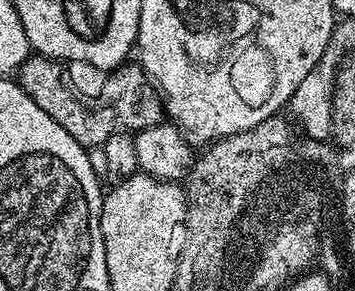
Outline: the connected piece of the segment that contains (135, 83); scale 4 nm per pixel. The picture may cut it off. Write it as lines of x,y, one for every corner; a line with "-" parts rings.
42,56
28,57
27,61
17,71
17,81
22,90
32,98
73,140
77,140
84,148
103,147
107,140
119,131
138,132
150,126
162,123
165,118
165,102
159,93
159,87
147,77
142,66
138,64
124,64
110,75
107,82
107,98
98,98
95,94
86,94
79,86
71,83
71,78
66,74
64,63
55,61
54,58

